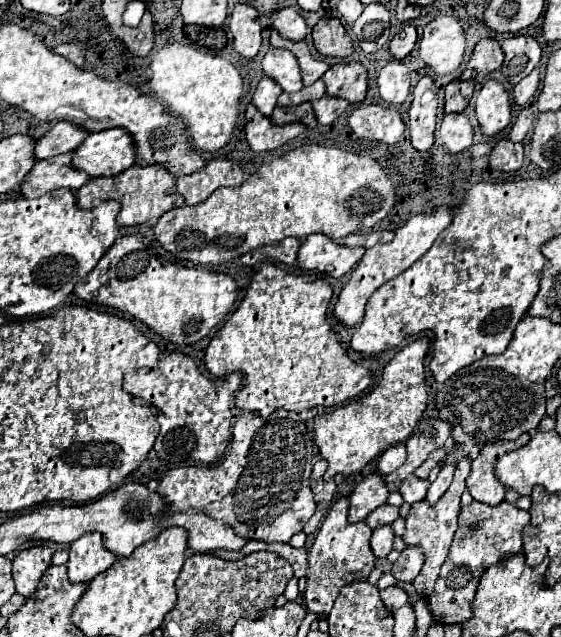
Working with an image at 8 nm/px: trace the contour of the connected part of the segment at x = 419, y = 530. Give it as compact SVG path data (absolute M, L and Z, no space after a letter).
M465 457L457 463L457 469L455 469L455 475L453 475L449 489L443 493L443 497L433 507L425 501L411 505L403 539L405 539L405 545L419 545L425 553L425 565L423 565L421 573L417 575L417 579L413 581L413 587L419 595L427 597L433 591L433 585L439 577L439 569L441 569L443 561L447 559L447 553L449 553L449 547L451 547L451 541L453 541L453 535L455 535L455 529L457 529L457 515L459 515L459 509L461 509L459 501L461 501L461 493L465 491L465 479L467 479L469 471L471 471L471 459Z

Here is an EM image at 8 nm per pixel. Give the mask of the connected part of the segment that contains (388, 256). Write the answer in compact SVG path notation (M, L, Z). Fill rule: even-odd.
M441 205L439 209L435 209L433 213L419 213L419 215L413 215L403 227L399 227L395 231L395 239L391 243L379 243L371 249L365 251L361 263L357 263L357 267L351 271L351 277L349 277L349 283L343 287L343 291L339 293L339 299L335 303L335 317L343 323L343 325L357 325L361 323L363 315L365 315L365 305L371 297L371 293L375 289L379 289L385 281L393 279L395 275L403 273L407 267L411 267L431 245L433 241L437 239L437 235L447 229L451 225L451 219L453 219L453 211L445 205Z

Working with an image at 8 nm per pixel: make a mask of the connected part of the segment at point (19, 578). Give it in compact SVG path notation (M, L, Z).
M47 545L29 547L17 553L13 559L13 579L15 579L15 591L23 597L29 597L43 575L43 571L51 565L53 549Z

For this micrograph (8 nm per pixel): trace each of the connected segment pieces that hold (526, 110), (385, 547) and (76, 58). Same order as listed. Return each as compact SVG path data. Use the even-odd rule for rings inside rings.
M523 107L517 115L517 121L513 123L513 127L509 131L509 139L515 141L515 143L523 141L527 131L531 129L531 125L533 125L533 111L531 111L531 107Z
M383 525L383 527L377 527L373 531L373 537L371 537L371 549L377 557L387 557L387 553L393 549L393 529L391 525Z
M63 43L63 45L57 45L53 49L57 55L63 55L65 59L69 59L71 63L75 63L77 67L83 65L83 51L75 45L75 43Z

